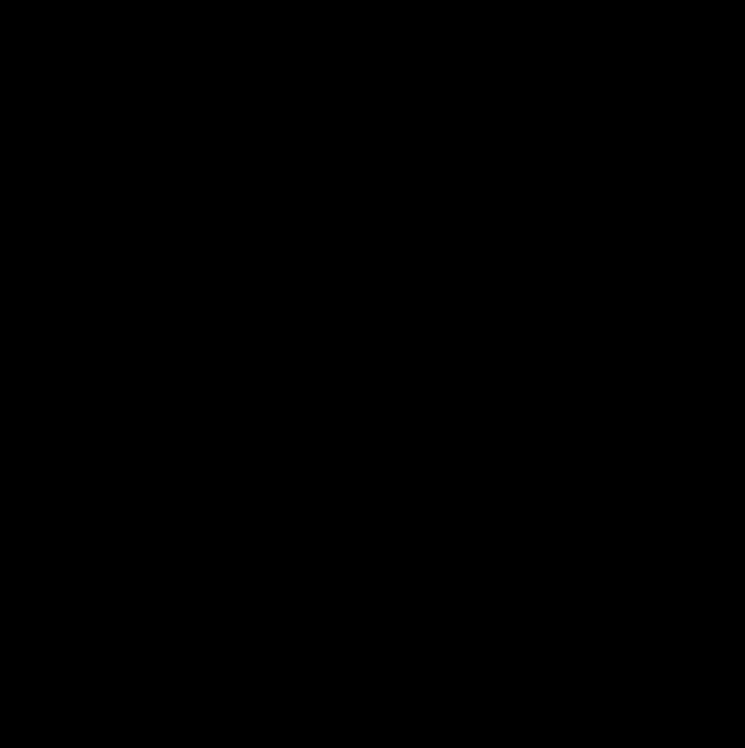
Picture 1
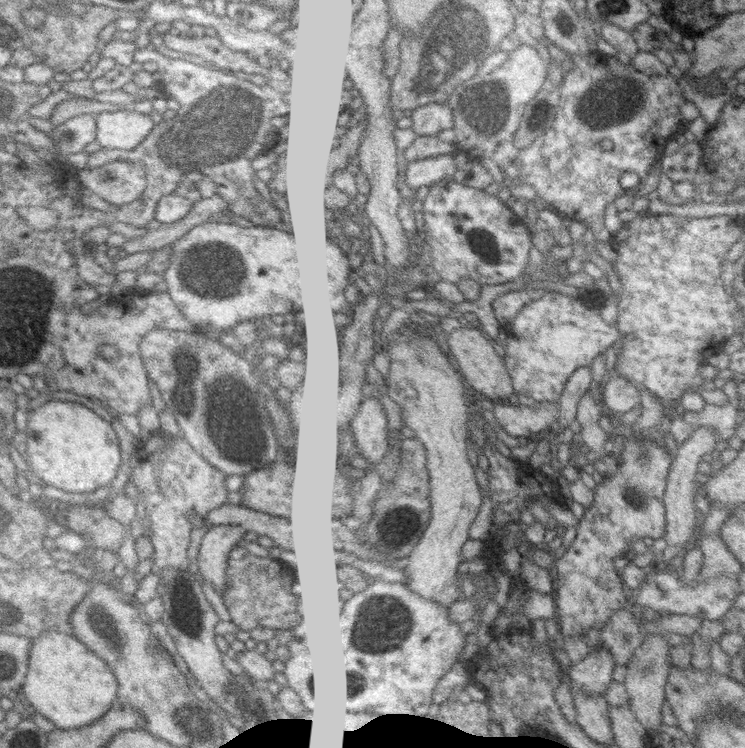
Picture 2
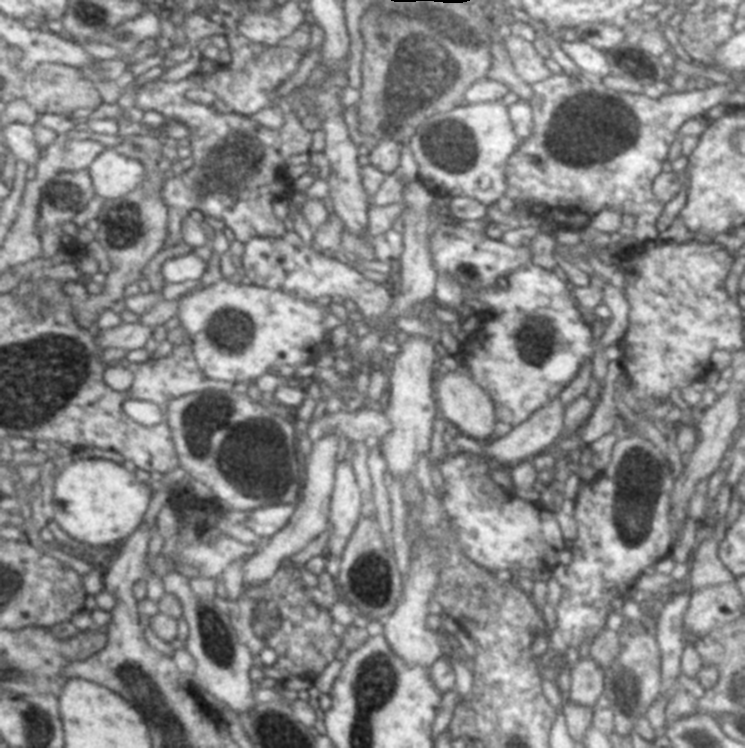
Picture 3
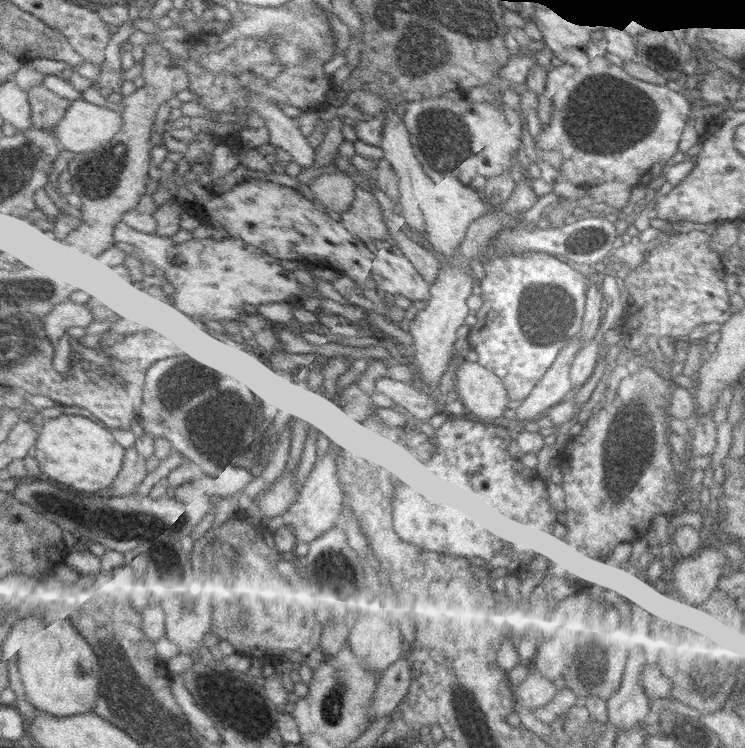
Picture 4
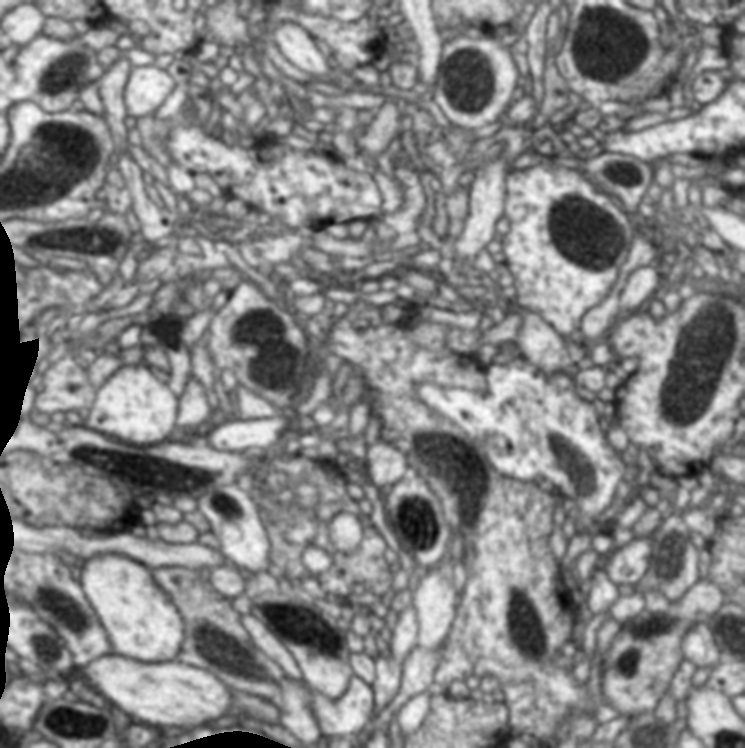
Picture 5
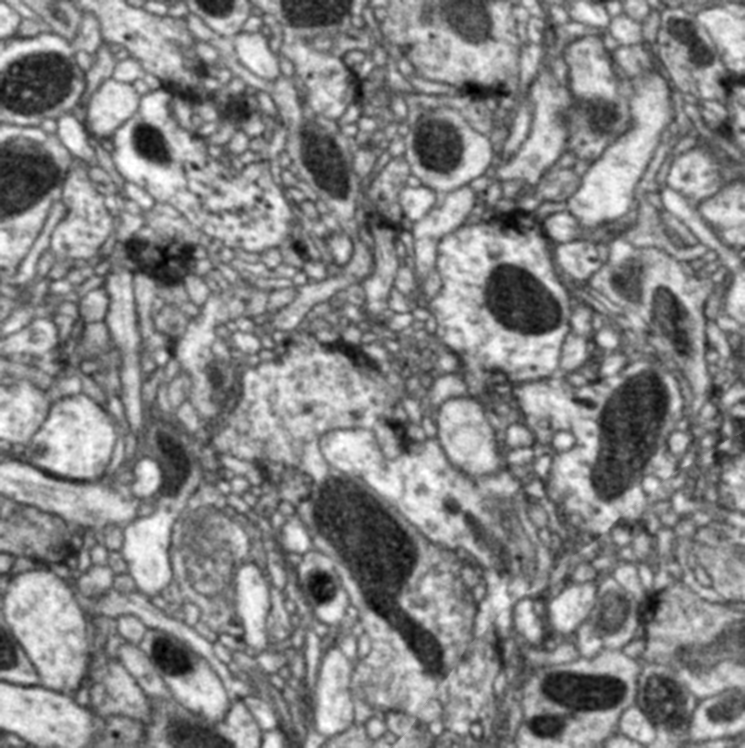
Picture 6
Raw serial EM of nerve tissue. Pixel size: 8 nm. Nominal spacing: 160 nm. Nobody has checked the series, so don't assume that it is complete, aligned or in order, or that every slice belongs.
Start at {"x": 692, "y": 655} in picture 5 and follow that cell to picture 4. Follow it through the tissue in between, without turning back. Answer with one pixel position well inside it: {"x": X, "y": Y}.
{"x": 629, "y": 707}

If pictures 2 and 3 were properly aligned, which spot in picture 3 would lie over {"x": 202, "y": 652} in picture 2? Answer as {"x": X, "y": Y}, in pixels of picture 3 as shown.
{"x": 245, "y": 702}

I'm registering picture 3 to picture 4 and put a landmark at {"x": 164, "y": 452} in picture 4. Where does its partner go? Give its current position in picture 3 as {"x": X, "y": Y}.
{"x": 186, "y": 487}

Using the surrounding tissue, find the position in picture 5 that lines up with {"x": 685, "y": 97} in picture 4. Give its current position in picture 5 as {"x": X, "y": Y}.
{"x": 680, "y": 22}

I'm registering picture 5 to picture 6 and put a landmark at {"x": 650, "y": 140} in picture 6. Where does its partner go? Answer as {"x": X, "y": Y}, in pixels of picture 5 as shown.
{"x": 650, "y": 59}

